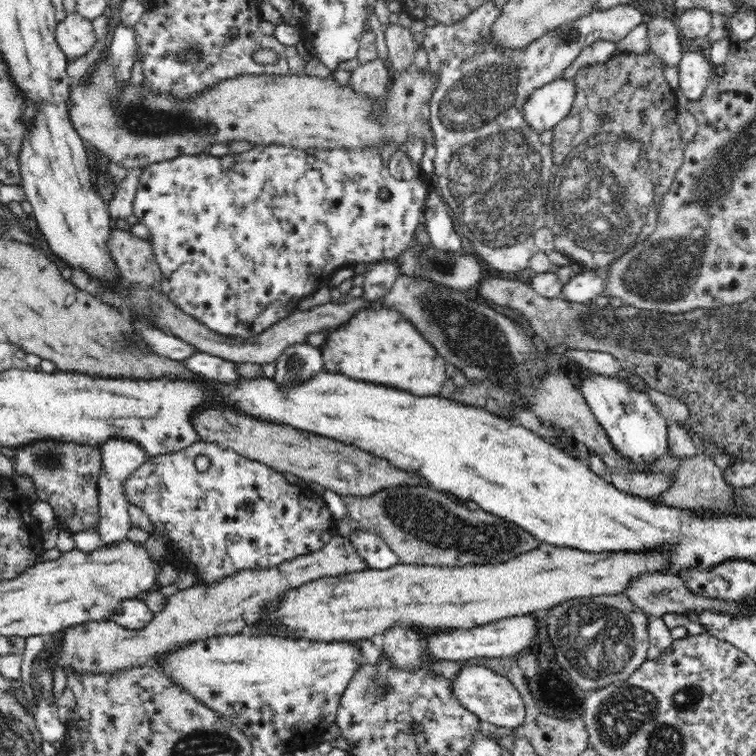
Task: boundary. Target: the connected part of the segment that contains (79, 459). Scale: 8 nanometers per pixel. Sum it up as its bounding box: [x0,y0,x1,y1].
[11,439,102,533]

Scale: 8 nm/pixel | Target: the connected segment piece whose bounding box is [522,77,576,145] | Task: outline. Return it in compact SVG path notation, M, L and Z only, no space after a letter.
M562 77L534 91L522 106L526 125L530 125L539 134L543 144L551 144L553 128L568 116L575 96L575 80Z

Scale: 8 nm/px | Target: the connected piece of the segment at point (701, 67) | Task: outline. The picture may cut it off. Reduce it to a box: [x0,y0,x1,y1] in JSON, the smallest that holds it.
[678,52,711,101]

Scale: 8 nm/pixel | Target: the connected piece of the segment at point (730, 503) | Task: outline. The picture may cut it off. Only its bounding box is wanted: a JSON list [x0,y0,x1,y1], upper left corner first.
[653,454,745,514]

